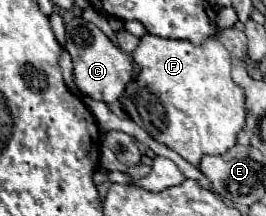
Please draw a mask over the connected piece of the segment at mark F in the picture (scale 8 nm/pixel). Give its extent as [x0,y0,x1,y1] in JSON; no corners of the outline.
[126,33,246,167]

